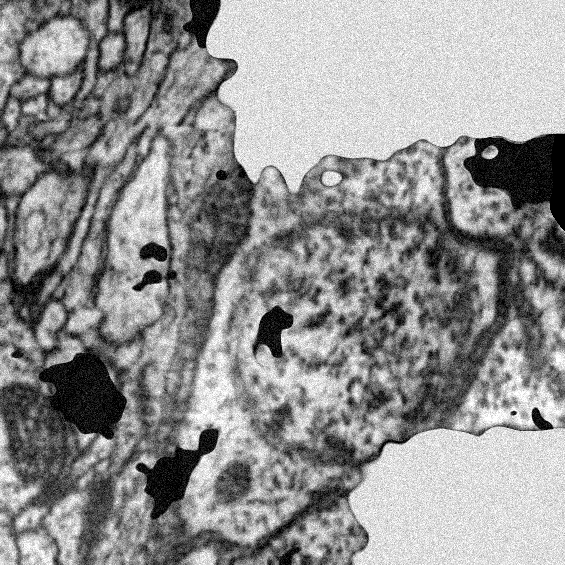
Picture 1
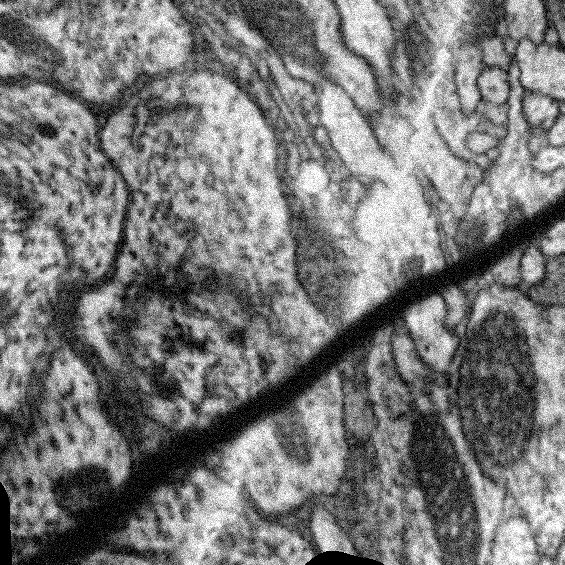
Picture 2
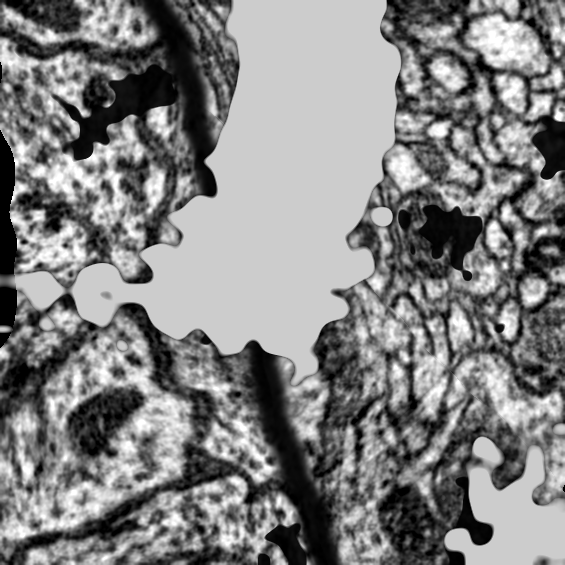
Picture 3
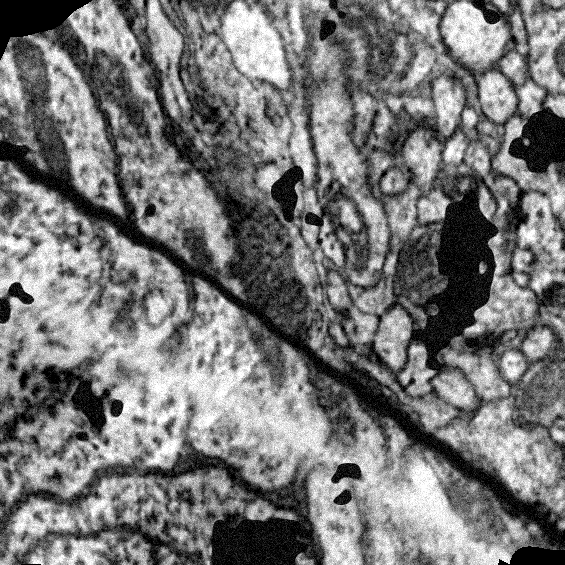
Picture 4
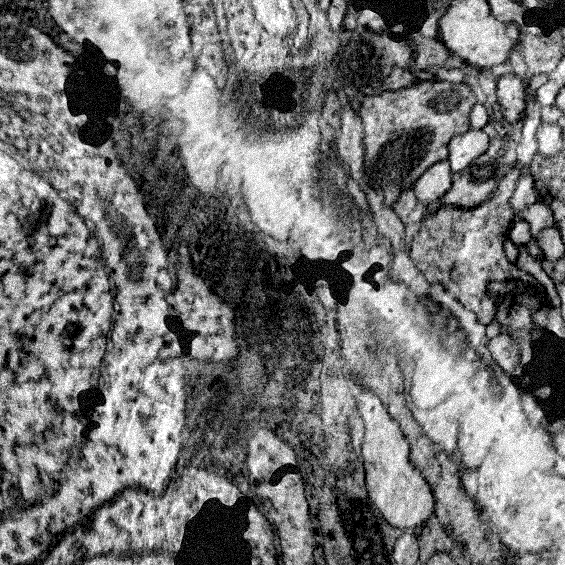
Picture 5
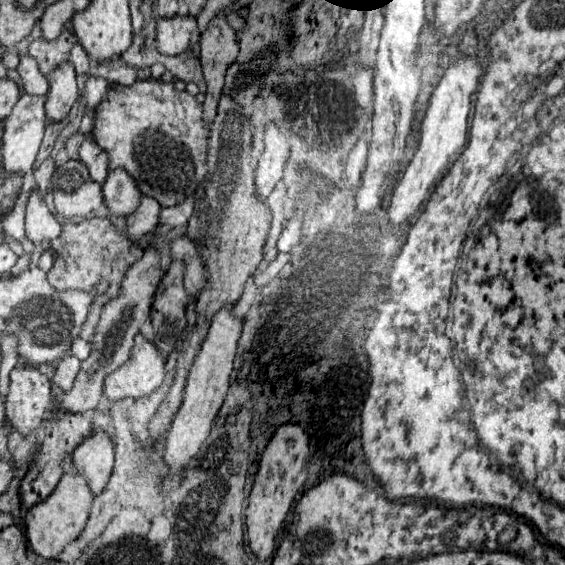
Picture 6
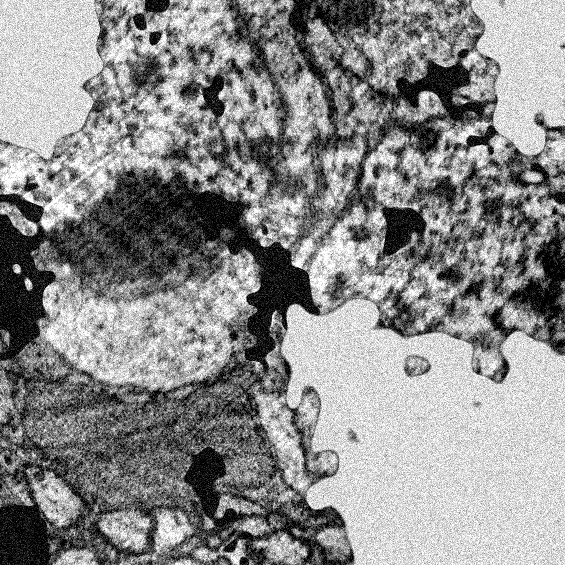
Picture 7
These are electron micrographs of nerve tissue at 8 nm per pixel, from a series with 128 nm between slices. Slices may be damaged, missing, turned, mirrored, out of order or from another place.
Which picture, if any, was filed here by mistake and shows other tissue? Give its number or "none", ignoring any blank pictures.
7

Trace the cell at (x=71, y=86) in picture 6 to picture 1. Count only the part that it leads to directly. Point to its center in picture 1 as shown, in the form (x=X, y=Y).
(x=61, y=91)

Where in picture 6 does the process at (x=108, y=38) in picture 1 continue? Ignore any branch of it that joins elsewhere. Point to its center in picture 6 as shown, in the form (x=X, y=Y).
(x=155, y=133)

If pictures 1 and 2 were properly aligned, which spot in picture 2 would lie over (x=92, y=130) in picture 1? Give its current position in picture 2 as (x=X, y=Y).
(x=471, y=150)

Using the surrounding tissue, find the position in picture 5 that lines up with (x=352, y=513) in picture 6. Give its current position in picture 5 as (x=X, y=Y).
(x=183, y=500)

